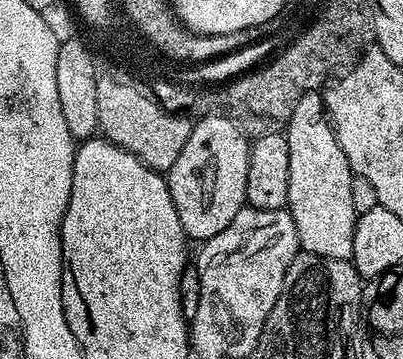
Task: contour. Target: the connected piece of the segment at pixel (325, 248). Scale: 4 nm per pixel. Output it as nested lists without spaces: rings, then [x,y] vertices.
[[[309,90],[300,96],[284,126],[288,140],[286,206],[296,224],[299,247],[307,254],[349,259],[356,221],[352,208],[352,171],[334,135],[323,95],[318,90]]]

